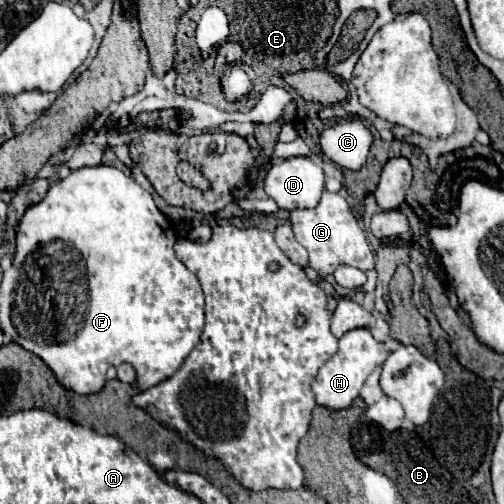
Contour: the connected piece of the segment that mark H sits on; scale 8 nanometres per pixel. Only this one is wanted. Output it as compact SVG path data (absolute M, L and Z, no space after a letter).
M364 328L350 330L348 334L344 334L340 338L338 352L330 360L326 360L326 364L316 374L316 380L312 382L316 402L330 410L348 408L360 396L360 388L366 382L366 378L370 376L370 372L376 366L382 366L386 362L386 358L388 358L388 352L384 350L382 342L376 342L368 330L364 330Z

